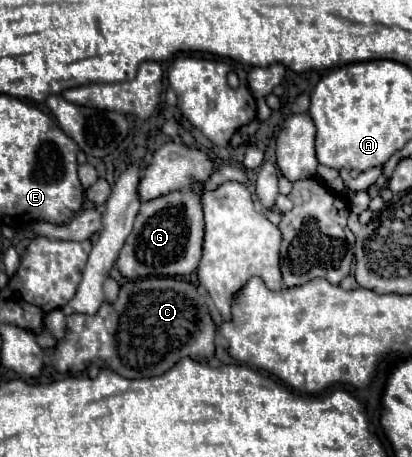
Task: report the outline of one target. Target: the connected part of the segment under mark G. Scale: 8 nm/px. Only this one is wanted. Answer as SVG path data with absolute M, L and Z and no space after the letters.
M177 190L143 202L133 232L123 244L117 268L125 278L141 276L189 276L197 270L203 244L203 212L193 190Z

